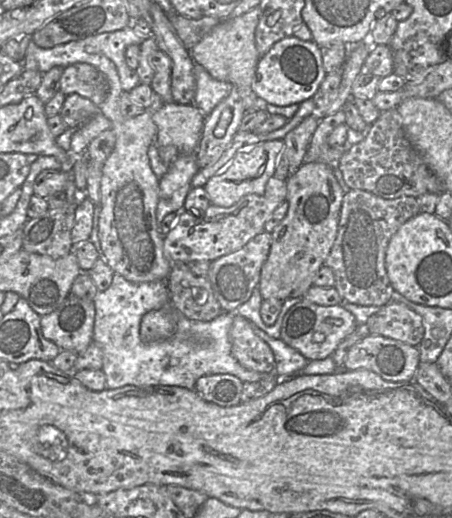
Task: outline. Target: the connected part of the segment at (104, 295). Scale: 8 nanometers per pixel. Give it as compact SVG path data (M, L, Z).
M114 273L109 288L98 292L93 302L93 341L103 352L101 369L106 375L107 389L126 385L169 385L194 389L196 381L205 375L232 374L244 383L259 381L265 374L243 367L232 355L230 330L235 313L223 311L210 321L200 321L189 319L176 310L177 327L170 338L154 343L142 341L140 323L143 315L171 303L166 281L132 283Z

